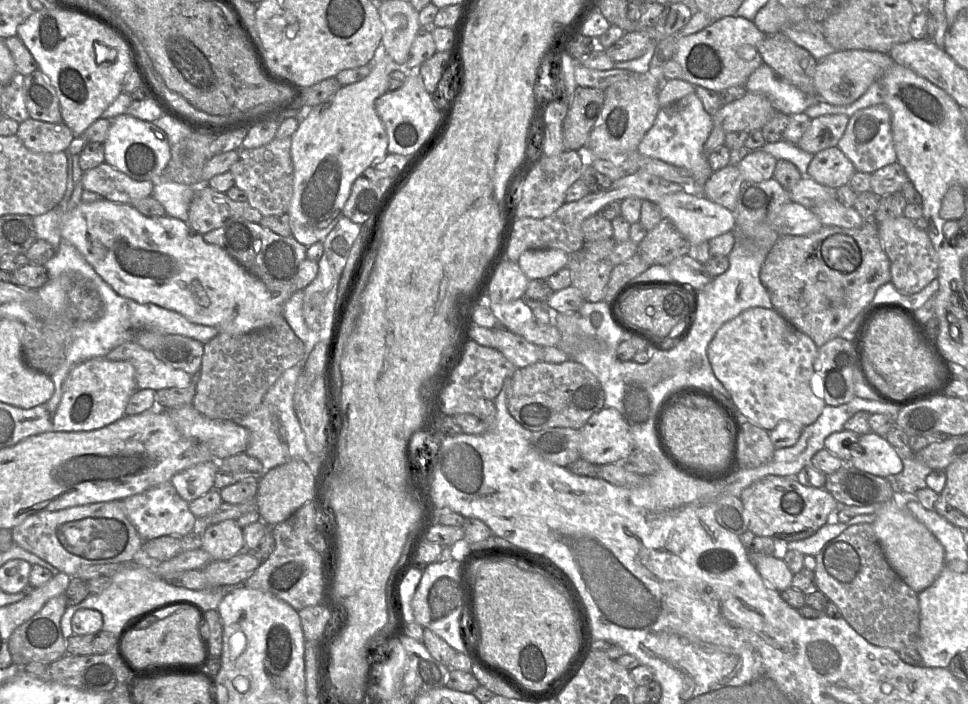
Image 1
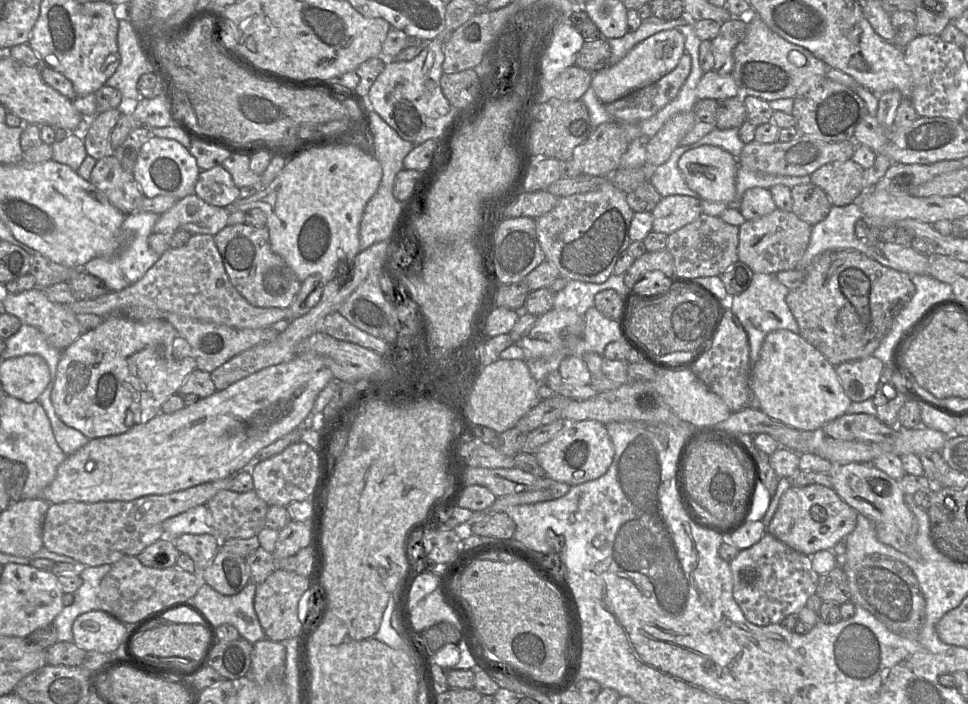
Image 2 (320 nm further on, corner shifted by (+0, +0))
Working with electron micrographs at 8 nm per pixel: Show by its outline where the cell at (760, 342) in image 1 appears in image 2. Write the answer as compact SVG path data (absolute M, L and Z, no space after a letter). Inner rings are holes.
M779 329L763 342L758 360L752 365L750 388L758 408L768 416L802 431L814 431L846 414L852 401L845 394L833 366L800 334Z

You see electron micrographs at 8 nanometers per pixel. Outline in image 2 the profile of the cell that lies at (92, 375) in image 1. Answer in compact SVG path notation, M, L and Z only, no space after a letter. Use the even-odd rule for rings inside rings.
M123 315L105 317L98 327L84 332L62 352L51 393L57 416L89 439L120 435L149 422L160 413L163 403L170 396L178 394L185 379L197 370L197 362L192 354L176 358L173 345L178 337L182 336L165 320L141 322Z

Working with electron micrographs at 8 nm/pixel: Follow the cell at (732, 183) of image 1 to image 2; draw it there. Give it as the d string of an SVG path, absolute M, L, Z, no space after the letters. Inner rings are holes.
M678 194L662 197L652 211L652 230L670 235L697 219L702 213L699 198Z

